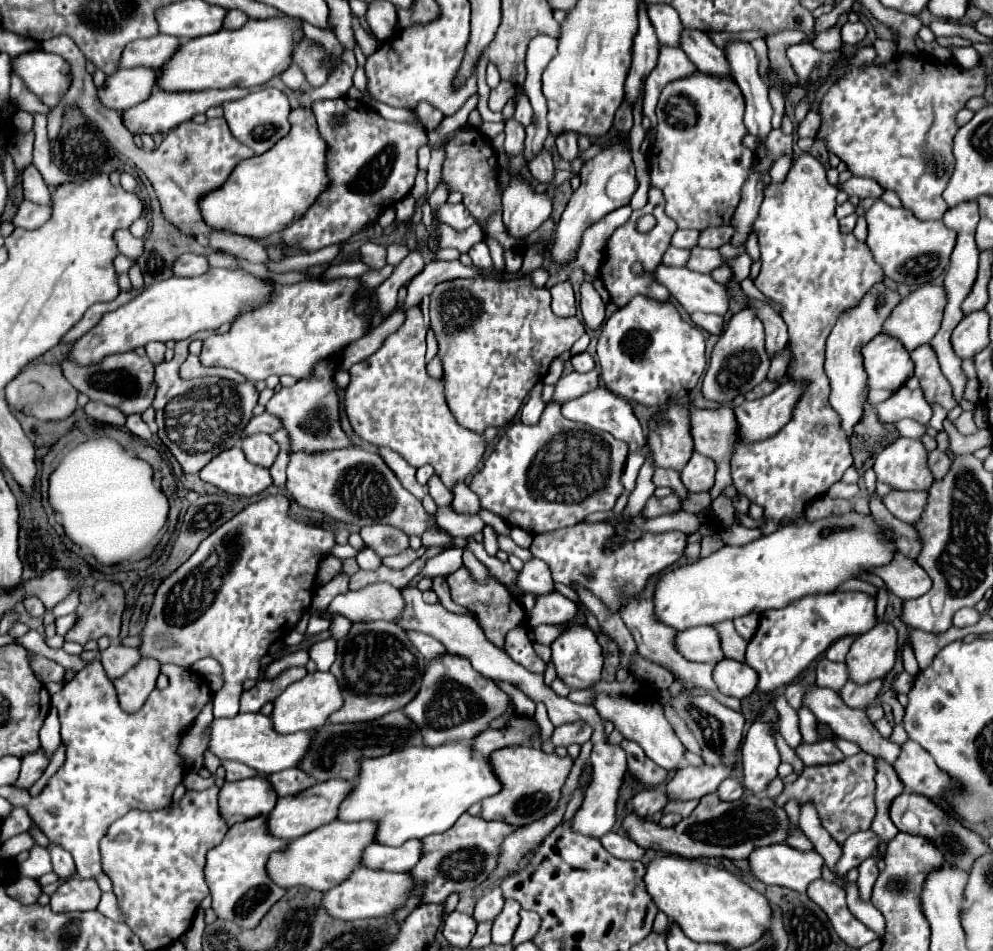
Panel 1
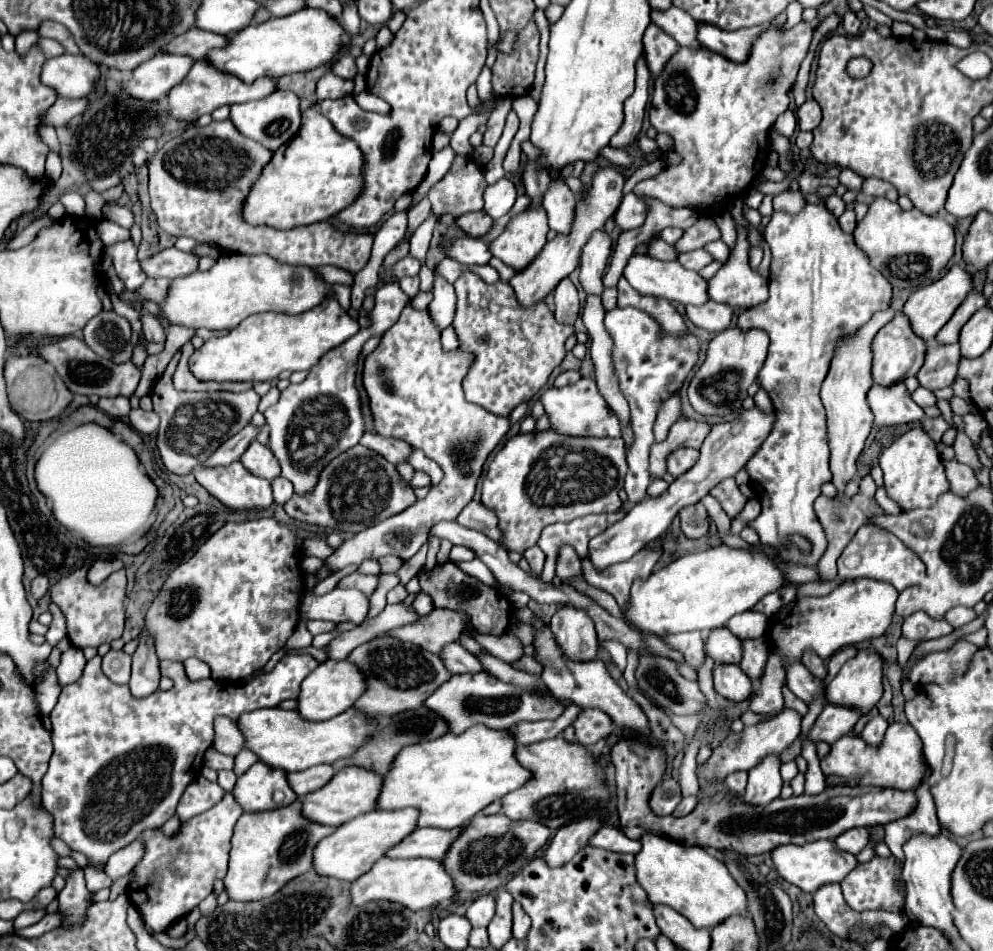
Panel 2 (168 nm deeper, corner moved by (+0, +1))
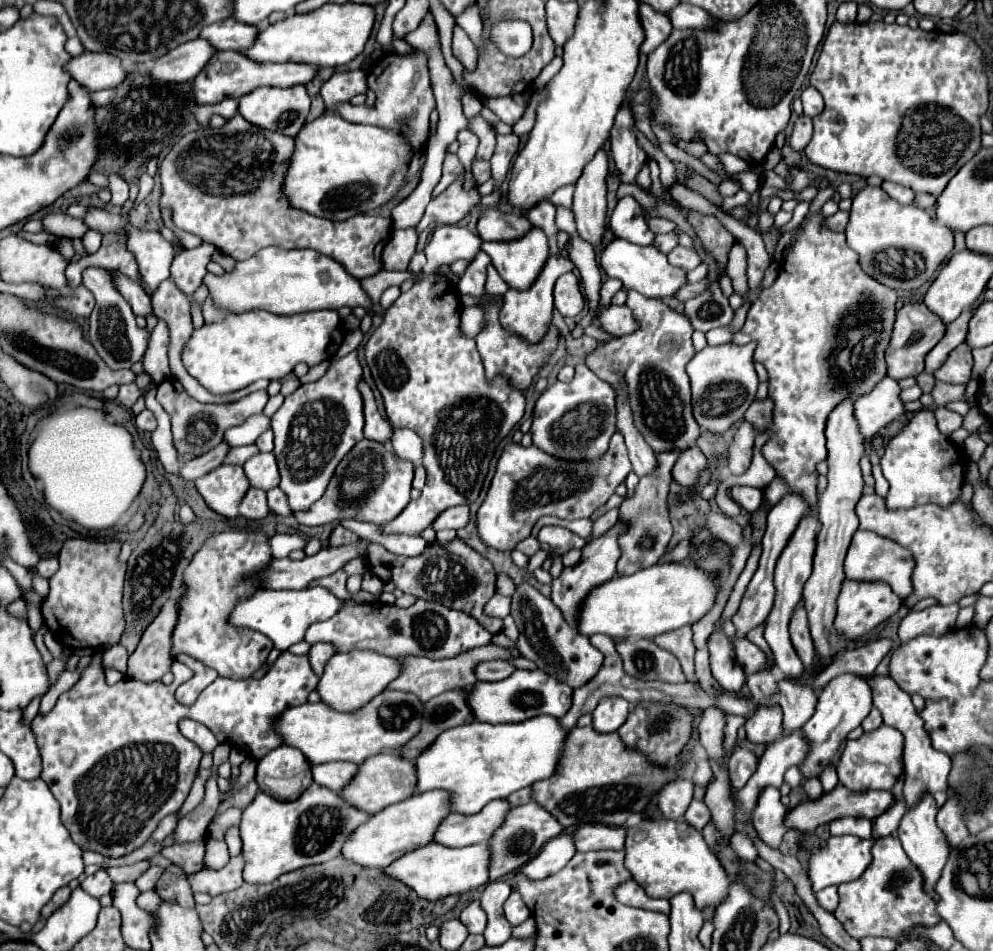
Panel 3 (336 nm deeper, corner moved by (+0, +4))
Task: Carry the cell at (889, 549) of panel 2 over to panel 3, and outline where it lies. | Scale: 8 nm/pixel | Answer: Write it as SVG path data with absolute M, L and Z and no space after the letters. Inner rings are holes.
M858 530L854 534L852 544L848 548L848 554L846 554L846 562L844 562L846 578L860 580L860 582L876 582L876 580L882 580L882 582L890 584L892 590L902 600L912 594L912 582L910 582L912 570L914 570L914 558L912 558L912 554L906 548L898 546L896 542L892 542L888 538L882 538L878 534L864 532L864 530Z

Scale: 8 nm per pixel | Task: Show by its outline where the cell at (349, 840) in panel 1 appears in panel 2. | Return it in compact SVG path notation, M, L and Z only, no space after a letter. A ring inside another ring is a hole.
M408 807L400 811L370 811L354 817L352 821L346 821L330 837L324 837L314 847L314 871L320 877L334 877L342 881L358 879L386 853L386 849L416 829L416 819L418 811Z

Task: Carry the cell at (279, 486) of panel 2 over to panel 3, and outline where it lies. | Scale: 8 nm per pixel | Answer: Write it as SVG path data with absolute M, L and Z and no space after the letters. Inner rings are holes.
M274 488L274 490L268 490L268 506L274 514L278 516L290 516L290 506L286 502L286 494L280 490L280 488Z

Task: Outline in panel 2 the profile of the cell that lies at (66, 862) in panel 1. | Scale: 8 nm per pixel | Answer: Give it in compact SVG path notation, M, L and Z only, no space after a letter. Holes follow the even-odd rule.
M74 869L74 873L70 873L66 877L66 885L64 889L58 893L60 899L60 909L66 913L64 923L78 923L84 919L84 913L88 909L88 889L84 883L84 873L82 869Z

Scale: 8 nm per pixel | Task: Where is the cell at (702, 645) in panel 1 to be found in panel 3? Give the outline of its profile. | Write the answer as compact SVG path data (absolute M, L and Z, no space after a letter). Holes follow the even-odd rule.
M746 638L734 640L734 648L736 648L736 660L742 666L746 676L754 674L754 670L762 670L762 666L766 666L766 670L770 670L770 662L768 662L766 654L758 646L754 646L750 640L746 640Z

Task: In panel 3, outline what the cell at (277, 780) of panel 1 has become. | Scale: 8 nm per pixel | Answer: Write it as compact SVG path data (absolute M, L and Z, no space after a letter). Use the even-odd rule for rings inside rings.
M328 762L328 764L318 764L312 766L312 774L314 774L314 782L328 786L330 790L342 790L342 786L346 786L346 782L350 782L350 778L354 778L354 774L358 772L358 764L354 762Z

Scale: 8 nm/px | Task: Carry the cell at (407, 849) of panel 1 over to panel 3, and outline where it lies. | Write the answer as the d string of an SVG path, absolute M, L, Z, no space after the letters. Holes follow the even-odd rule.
M498 798L486 804L478 814L472 814L470 818L466 818L464 814L450 814L440 824L434 840L450 848L488 842L494 836L494 830L502 826L508 810L510 802L506 798Z

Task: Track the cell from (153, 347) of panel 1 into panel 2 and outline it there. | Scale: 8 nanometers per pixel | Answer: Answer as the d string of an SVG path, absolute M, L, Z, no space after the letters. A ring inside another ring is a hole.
M148 313L142 315L142 329L144 329L144 337L148 343L164 343L164 339L166 339L164 327Z

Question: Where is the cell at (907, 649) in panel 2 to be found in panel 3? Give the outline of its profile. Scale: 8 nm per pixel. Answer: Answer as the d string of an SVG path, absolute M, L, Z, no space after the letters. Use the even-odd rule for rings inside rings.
M936 604L926 610L920 610L920 612L910 610L908 616L904 616L898 626L898 636L902 642L908 642L910 638L916 638L920 634L942 636L954 628L958 610L960 610L958 604L950 604L950 606Z

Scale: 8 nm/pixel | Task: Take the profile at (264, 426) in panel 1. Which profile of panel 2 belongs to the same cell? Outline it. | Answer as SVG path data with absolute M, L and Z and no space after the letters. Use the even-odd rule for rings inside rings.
M246 425L240 433L236 433L234 437L230 437L226 443L222 443L216 453L204 463L204 465L230 465L234 461L240 459L240 455L246 451L246 447L258 437L258 433L262 431L262 427L258 425Z

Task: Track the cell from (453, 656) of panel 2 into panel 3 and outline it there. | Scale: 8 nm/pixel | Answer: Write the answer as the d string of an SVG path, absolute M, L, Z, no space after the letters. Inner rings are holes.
M492 660L492 662L482 662L476 668L476 678L482 682L500 682L502 678L508 678L516 666L512 666L506 660Z

